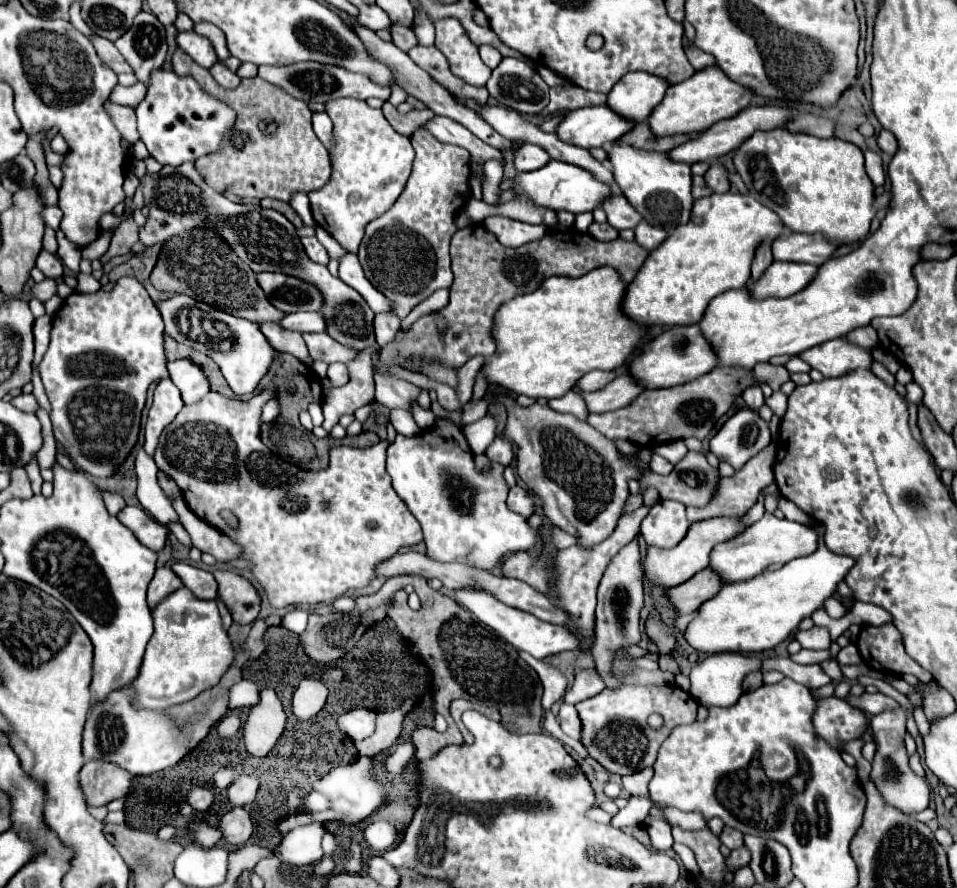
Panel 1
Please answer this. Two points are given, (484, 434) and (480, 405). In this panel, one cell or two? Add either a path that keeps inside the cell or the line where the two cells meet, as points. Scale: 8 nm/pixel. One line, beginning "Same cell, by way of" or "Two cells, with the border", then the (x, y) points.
Two cells, with the border (464, 426), (467, 426), (468, 424), (473, 424), (474, 422), (480, 420), (480, 418), (486, 416), (486, 414), (488, 413)

